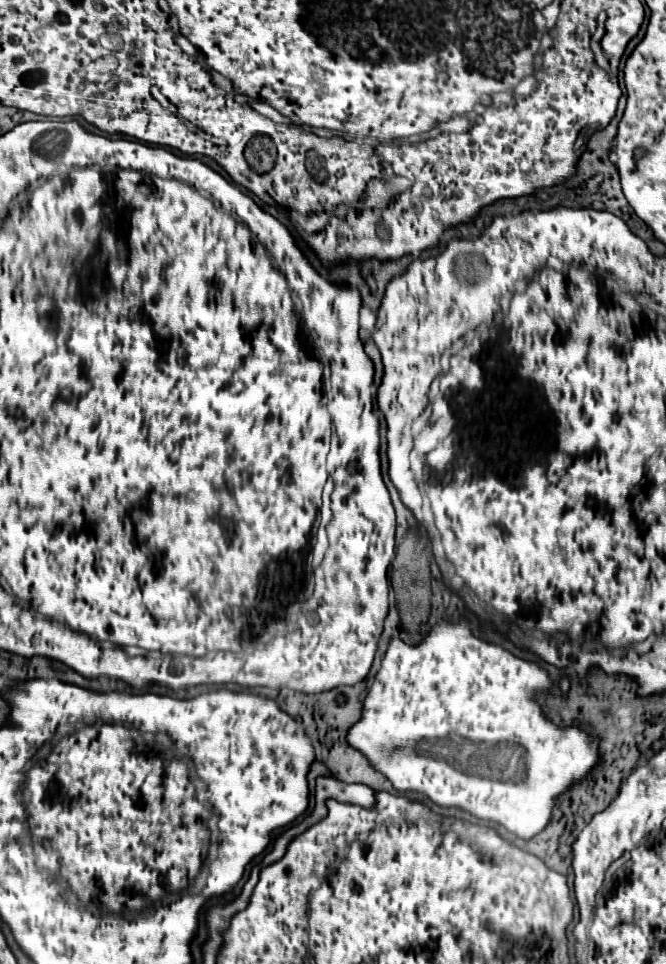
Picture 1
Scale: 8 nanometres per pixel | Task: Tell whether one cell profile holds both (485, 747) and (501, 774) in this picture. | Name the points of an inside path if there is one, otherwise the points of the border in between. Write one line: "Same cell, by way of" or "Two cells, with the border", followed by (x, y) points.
Same cell, by way of (492, 762)

